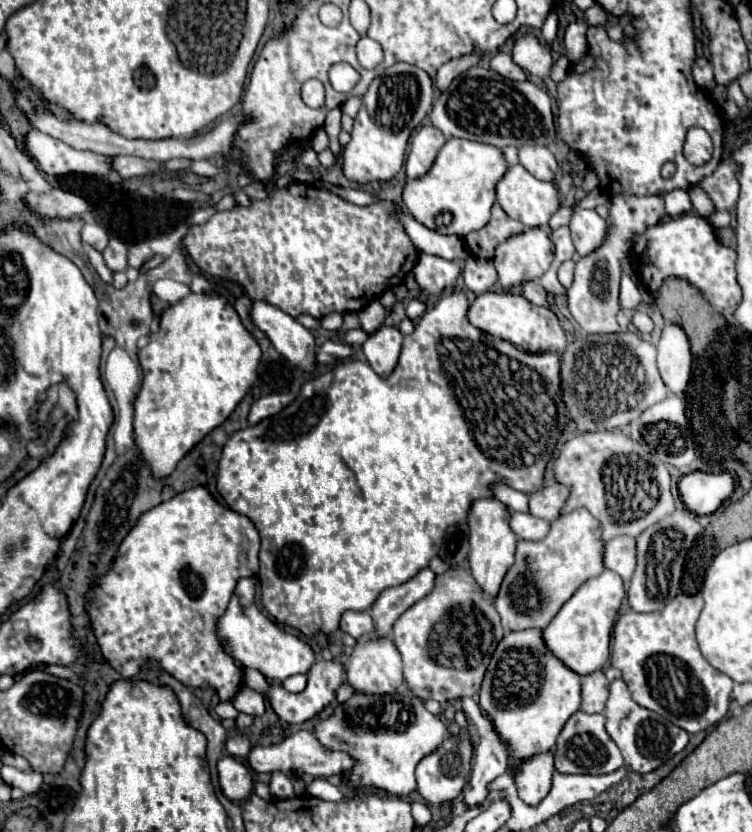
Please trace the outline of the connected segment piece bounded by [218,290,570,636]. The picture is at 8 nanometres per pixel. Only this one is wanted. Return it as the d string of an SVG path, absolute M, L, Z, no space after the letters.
M456 290L452 294L444 294L442 300L432 310L424 312L424 316L416 322L414 332L404 336L402 354L392 374L378 376L372 370L372 366L362 360L340 362L332 370L304 382L302 392L296 396L296 400L290 406L286 406L280 414L276 414L276 426L274 418L266 418L256 426L248 426L236 432L224 444L222 458L218 464L218 492L232 510L248 516L260 532L262 548L258 580L262 586L262 604L280 624L298 628L306 636L312 636L318 630L326 634L334 632L338 628L340 616L346 610L368 610L384 588L400 586L414 578L420 570L424 570L428 562L438 554L446 528L464 522L474 500L494 498L492 488L496 484L506 484L520 492L538 492L544 488L546 466L566 424L570 422L570 416L566 414L566 404L562 402L560 386L562 354L530 354L518 350L514 344L506 340L494 338L474 328L466 320L468 306L470 300L464 292Z

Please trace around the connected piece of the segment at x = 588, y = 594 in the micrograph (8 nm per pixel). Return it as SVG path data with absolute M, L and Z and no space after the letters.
M604 570L600 576L590 578L574 592L574 596L560 608L554 620L544 628L546 646L580 676L600 670L608 660L610 632L624 596L624 582L612 570Z

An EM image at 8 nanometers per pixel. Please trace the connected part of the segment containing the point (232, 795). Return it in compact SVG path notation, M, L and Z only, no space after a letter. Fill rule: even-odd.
M222 756L218 760L220 788L228 800L244 800L252 794L252 774L234 756Z

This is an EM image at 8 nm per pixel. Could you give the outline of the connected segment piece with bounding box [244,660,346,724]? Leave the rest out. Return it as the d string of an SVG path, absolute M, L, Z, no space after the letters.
M316 660L314 666L308 670L308 684L302 692L298 694L292 694L288 690L284 690L282 686L272 686L268 684L268 680L258 672L258 670L252 670L252 668L246 668L244 670L244 684L266 694L270 698L270 704L274 708L274 712L280 716L280 720L284 722L290 722L290 724L302 724L314 716L318 716L336 696L338 688L344 684L346 680L346 668L342 662L338 660Z

